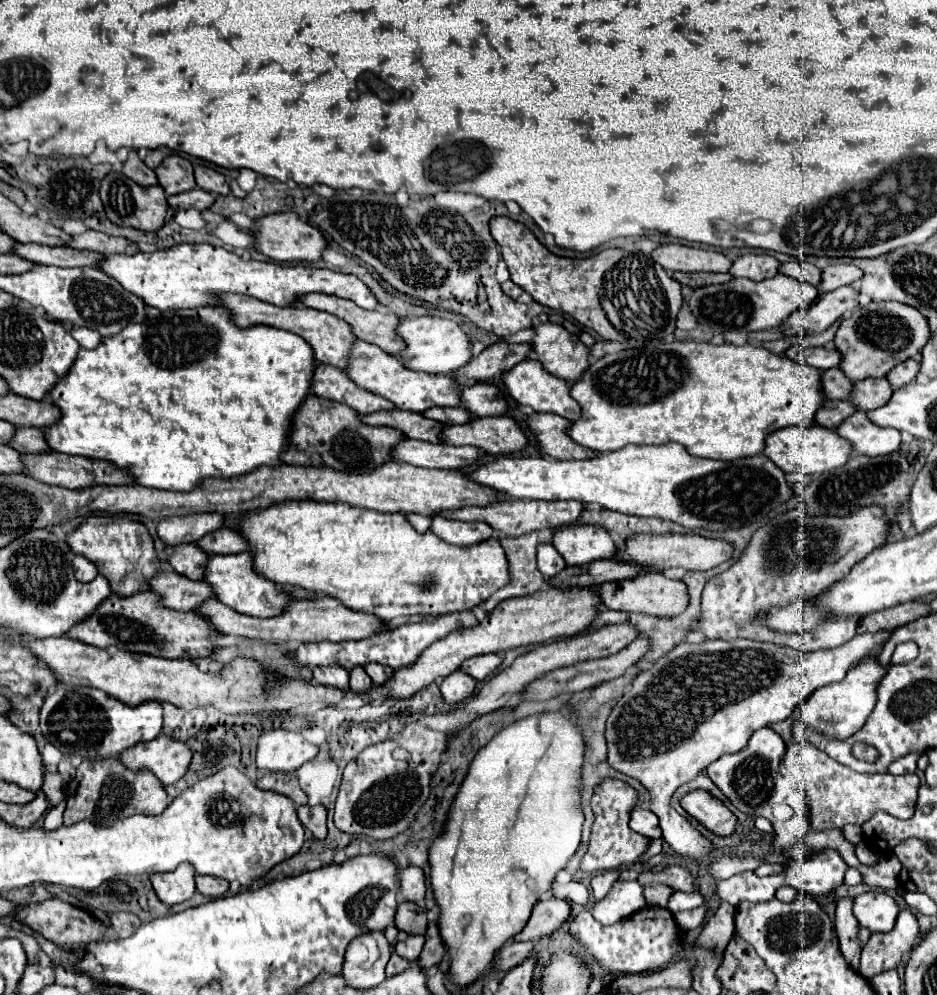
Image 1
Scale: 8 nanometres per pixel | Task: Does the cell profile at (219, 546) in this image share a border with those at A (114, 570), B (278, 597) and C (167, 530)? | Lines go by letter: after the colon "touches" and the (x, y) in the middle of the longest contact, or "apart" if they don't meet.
A: apart
B: touches (228, 553)
C: touches (208, 533)

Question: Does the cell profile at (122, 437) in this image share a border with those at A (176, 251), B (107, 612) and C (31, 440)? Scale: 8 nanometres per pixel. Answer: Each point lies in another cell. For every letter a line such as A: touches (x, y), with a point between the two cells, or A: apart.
A: touches (188, 308)
B: apart
C: touches (46, 440)

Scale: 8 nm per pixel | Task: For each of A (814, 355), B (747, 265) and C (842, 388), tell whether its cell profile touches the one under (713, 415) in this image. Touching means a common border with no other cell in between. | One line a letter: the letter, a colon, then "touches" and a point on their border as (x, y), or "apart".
A: touches (800, 363)
B: apart
C: touches (817, 386)

